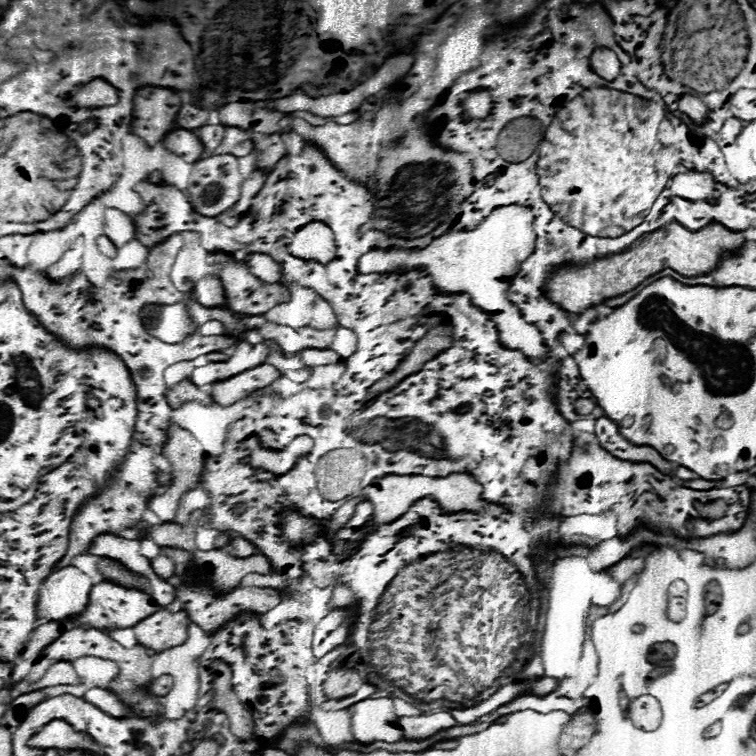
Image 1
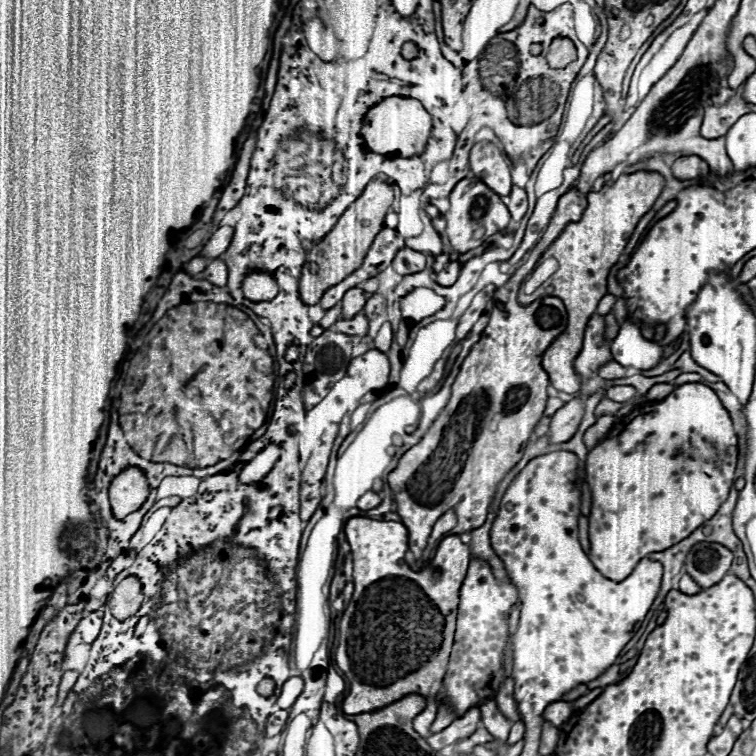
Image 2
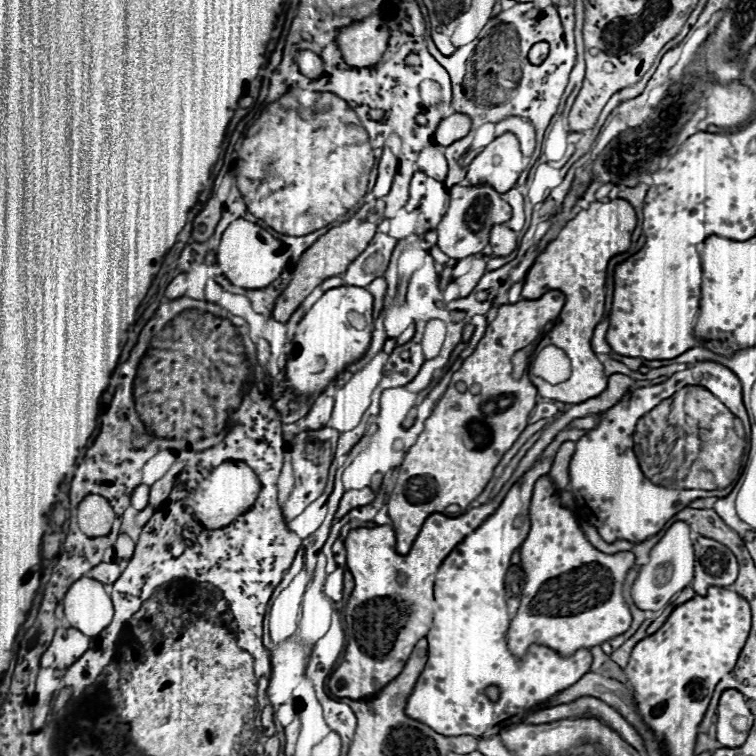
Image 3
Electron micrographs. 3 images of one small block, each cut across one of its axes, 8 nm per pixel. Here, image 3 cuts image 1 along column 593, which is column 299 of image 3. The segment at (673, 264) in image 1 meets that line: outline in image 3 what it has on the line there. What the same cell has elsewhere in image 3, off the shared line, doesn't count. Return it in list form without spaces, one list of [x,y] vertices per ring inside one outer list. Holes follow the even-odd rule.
[[[372,200],[372,202],[366,202],[348,222],[344,222],[336,228],[330,228],[324,236],[320,236],[296,264],[288,288],[276,300],[276,306],[272,310],[274,318],[280,322],[288,322],[290,316],[294,314],[294,310],[302,304],[302,300],[316,286],[320,286],[328,276],[338,276],[340,272],[344,272],[344,268],[348,268],[348,264],[352,264],[352,260],[356,260],[356,256],[360,256],[360,252],[364,252],[364,248],[370,244],[370,240],[376,234],[376,228],[382,220],[384,220],[384,202]]]

